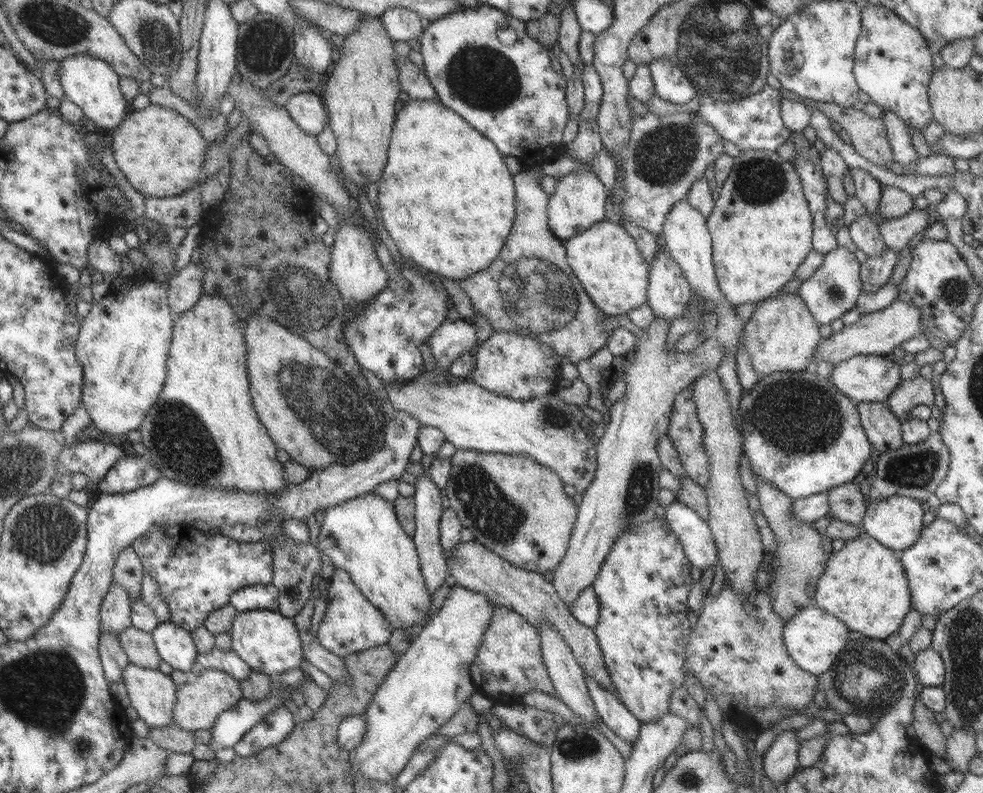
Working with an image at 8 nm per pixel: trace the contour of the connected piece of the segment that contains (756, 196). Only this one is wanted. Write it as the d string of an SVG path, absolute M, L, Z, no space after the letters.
M746 150L733 157L729 174L719 188L719 198L706 216L718 289L735 306L765 300L795 278L796 268L812 250L812 218L799 177L792 163L781 159L775 151Z

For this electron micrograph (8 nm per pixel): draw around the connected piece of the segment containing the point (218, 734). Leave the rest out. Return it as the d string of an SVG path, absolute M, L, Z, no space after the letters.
M273 691L259 701L250 701L243 696L226 711L220 712L208 730L211 735L208 747L213 750L232 748L239 739L276 706L285 706L284 700Z

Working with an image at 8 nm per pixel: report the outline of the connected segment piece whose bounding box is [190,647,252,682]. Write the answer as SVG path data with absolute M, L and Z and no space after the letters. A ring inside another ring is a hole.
M213 647L208 653L197 653L195 662L190 671L198 675L205 670L219 670L221 673L230 674L237 681L245 680L252 670L231 649L221 650Z

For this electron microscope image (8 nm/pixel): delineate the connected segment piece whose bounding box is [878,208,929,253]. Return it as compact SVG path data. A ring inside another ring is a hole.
M911 209L899 218L892 218L887 222L878 222L879 234L882 236L886 248L899 252L907 242L929 225L929 212L924 209Z

